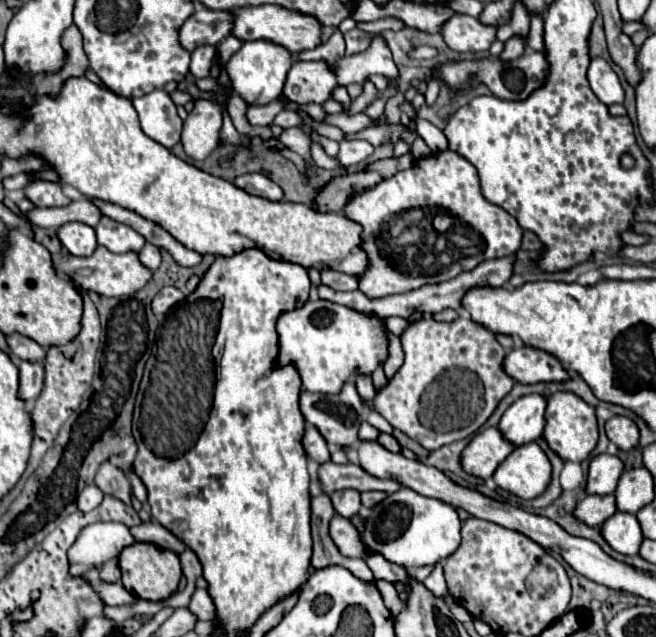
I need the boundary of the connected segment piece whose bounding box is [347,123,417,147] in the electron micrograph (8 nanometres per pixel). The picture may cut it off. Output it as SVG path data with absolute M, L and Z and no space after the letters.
M377 125L377 127L367 127L355 135L347 135L347 139L353 139L353 137L359 137L359 139L367 139L373 147L379 147L379 145L385 145L385 143L397 143L397 141L405 141L409 145L413 145L413 141L417 139L417 131L415 129L409 129L407 125Z

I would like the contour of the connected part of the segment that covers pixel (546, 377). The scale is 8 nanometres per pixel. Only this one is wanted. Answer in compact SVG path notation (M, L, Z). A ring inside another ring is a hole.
M533 347L509 351L505 371L519 383L549 383L569 379L569 373L561 367L557 357Z

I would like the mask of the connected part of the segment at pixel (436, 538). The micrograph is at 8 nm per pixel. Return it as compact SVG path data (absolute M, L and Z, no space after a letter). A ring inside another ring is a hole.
M407 487L389 493L369 511L367 517L363 511L359 517L363 519L363 531L359 533L359 539L365 547L365 553L383 555L389 563L405 569L435 565L437 561L449 557L461 543L461 519L455 507L439 499L423 497L415 491L407 491Z

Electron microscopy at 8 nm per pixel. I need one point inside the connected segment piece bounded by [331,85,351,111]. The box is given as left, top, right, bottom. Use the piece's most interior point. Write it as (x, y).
(340, 94)

